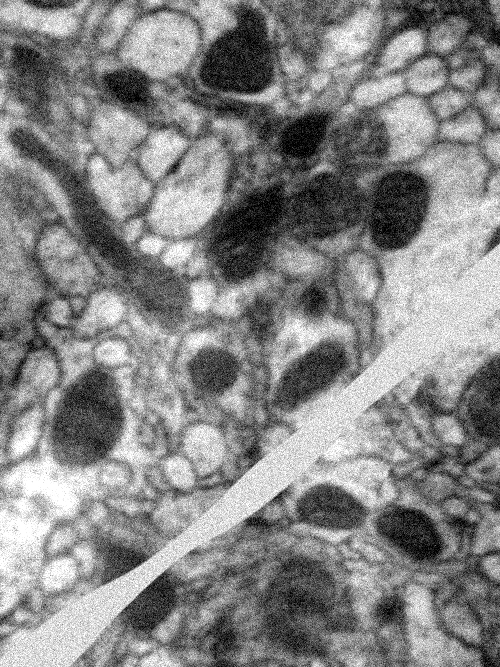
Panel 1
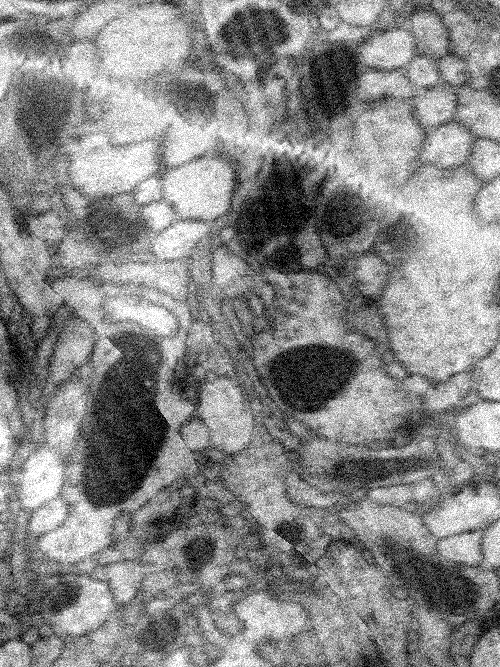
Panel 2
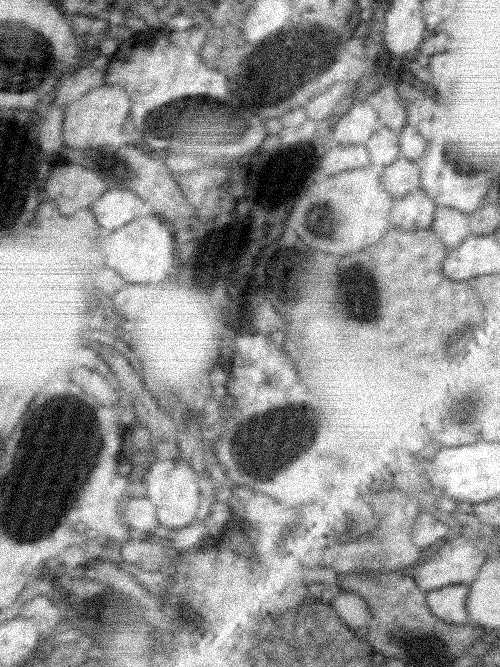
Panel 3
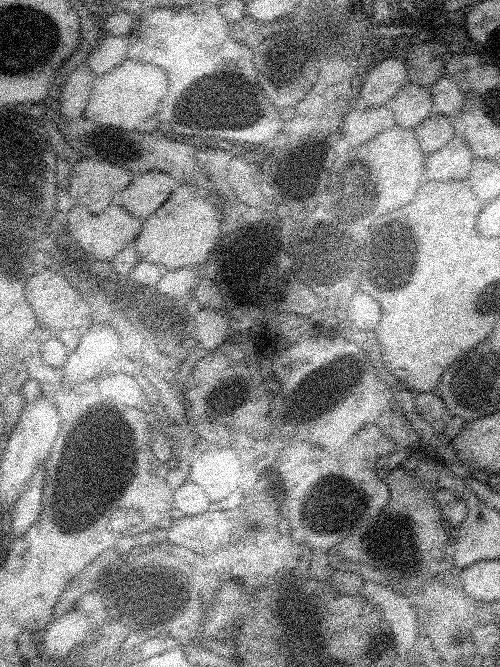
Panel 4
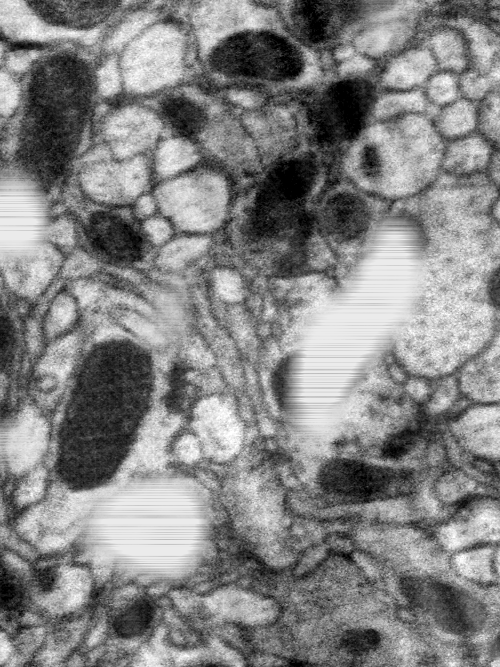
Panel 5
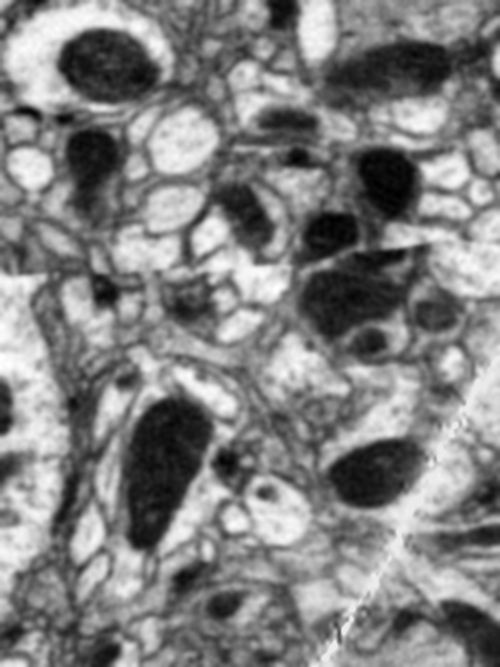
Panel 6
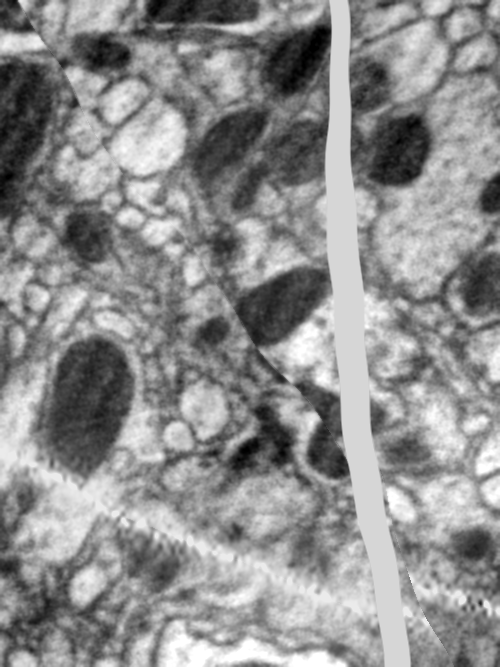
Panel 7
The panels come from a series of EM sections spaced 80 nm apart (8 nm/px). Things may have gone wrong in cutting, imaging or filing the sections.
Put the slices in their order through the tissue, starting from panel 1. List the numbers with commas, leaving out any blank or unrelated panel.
1, 4, 7, 3, 5, 2, 6

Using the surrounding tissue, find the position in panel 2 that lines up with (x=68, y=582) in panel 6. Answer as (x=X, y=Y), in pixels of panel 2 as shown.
(x=17, y=529)

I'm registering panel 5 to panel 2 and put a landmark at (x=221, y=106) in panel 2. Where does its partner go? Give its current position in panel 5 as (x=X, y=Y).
(x=224, y=127)

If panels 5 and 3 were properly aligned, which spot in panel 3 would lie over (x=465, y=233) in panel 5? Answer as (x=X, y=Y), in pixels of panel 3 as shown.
(x=415, y=292)

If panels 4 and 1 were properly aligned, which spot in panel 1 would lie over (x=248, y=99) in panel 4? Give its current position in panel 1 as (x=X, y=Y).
(x=266, y=62)

